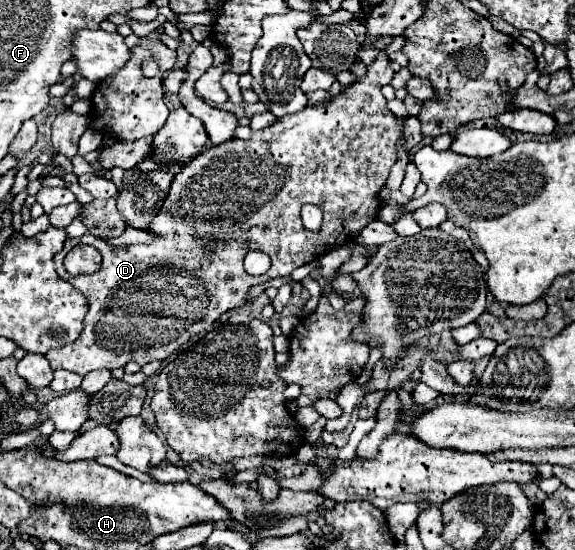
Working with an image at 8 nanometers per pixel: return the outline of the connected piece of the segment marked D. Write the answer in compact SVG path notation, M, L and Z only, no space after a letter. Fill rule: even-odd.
M380 51L378 57L374 59L374 63L368 65L366 69L368 69L366 77L356 79L350 87L344 87L336 97L328 99L326 103L322 103L322 105L308 105L308 107L304 107L304 109L298 111L298 113L284 115L284 117L280 117L272 127L254 131L252 137L250 137L248 141L230 139L230 141L226 141L226 143L212 145L212 147L208 147L208 151L202 151L196 159L192 159L190 163L186 163L186 165L180 169L180 173L174 177L174 181L172 181L172 185L170 185L170 191L168 191L168 197L166 197L164 205L160 207L158 215L150 221L150 227L144 229L144 231L148 231L148 233L154 235L154 241L152 241L152 243L148 243L148 245L108 247L102 239L98 239L98 237L94 237L94 235L82 235L82 237L78 237L78 239L66 239L64 249L60 251L60 255L54 257L54 265L56 265L58 275L60 275L64 281L72 283L78 291L82 291L82 293L90 299L90 311L88 311L88 315L86 315L86 319L84 319L84 331L80 333L78 341L74 341L72 345L54 349L54 351L50 351L50 353L46 355L46 359L50 361L50 367L52 367L52 369L74 371L74 373L78 373L78 375L84 377L86 373L96 371L96 369L110 369L110 371L112 371L112 369L116 369L116 367L124 367L130 359L136 361L136 363L140 363L140 365L146 365L146 363L150 363L150 361L154 361L154 359L156 359L156 361L164 361L164 359L170 357L180 345L184 345L190 337L194 337L194 335L200 333L200 331L206 331L220 315L224 315L224 313L230 311L230 309L236 309L236 307L246 305L246 303L250 301L248 291L250 291L254 285L260 285L260 283L264 283L264 281L268 281L268 279L276 279L276 277L288 277L296 267L314 261L316 257L320 257L322 253L330 251L332 247L338 247L338 245L342 245L342 243L346 245L348 241L356 239L356 237L360 235L360 231L362 231L368 223L372 223L372 221L378 217L378 211L380 211L380 205L382 205L378 193L380 193L382 185L384 185L386 179L388 179L390 167L398 161L396 143L400 141L400 133L402 133L400 123L398 123L396 117L388 111L386 99L384 99L382 93L380 93L380 89L382 89L384 85L390 85L392 77L394 77L394 71L390 69L390 59L388 59L386 51ZM222 175L226 175L226 187L230 187L230 191L234 191L234 195L242 195L242 199L238 199L238 203L252 203L254 207L258 207L258 211L254 211L254 219L250 219L250 223L246 223L246 227L242 227L242 231L238 231L238 235L232 235L228 243L216 241L216 243L210 243L210 245L208 245L208 219L222 219ZM306 203L312 203L312 205L320 207L322 213L324 213L322 227L320 227L320 231L316 231L316 233L314 233L314 231L308 231L308 229L302 225L300 207L306 205ZM76 243L96 243L96 249L102 253L102 269L100 269L98 273L94 273L94 275L68 275L68 271L66 271L64 265L62 265L62 261L64 261L66 253L68 253L72 247L76 247ZM248 251L262 251L262 253L268 253L268 255L270 255L272 267L268 269L268 273L264 273L264 275L260 275L260 277L252 277L252 275L248 275L248 273L244 271L242 259L244 259L244 255L246 255Z

